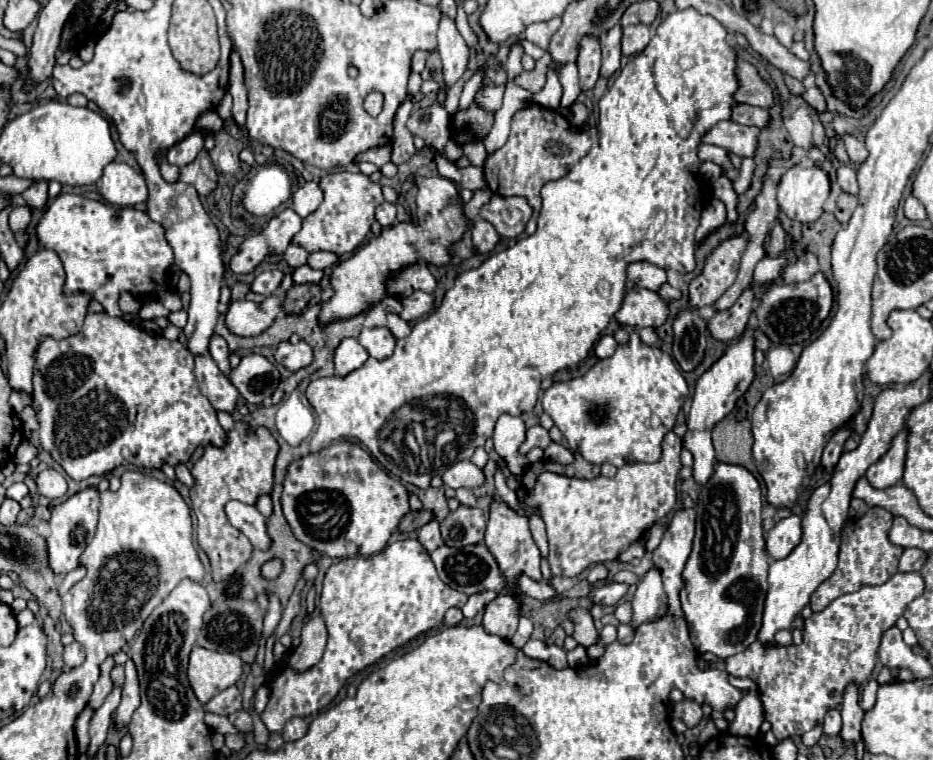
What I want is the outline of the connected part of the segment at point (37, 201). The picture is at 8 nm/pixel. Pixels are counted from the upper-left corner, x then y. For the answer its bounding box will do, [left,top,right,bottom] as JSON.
[22,180,48,208]

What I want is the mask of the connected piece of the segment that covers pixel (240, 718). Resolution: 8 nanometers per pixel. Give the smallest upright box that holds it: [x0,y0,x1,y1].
[228,710,252,732]

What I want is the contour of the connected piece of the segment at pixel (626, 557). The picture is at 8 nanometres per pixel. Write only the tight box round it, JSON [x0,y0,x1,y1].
[618,542,644,562]

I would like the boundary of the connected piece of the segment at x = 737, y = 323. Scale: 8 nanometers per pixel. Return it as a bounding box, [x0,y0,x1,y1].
[708,288,754,342]

